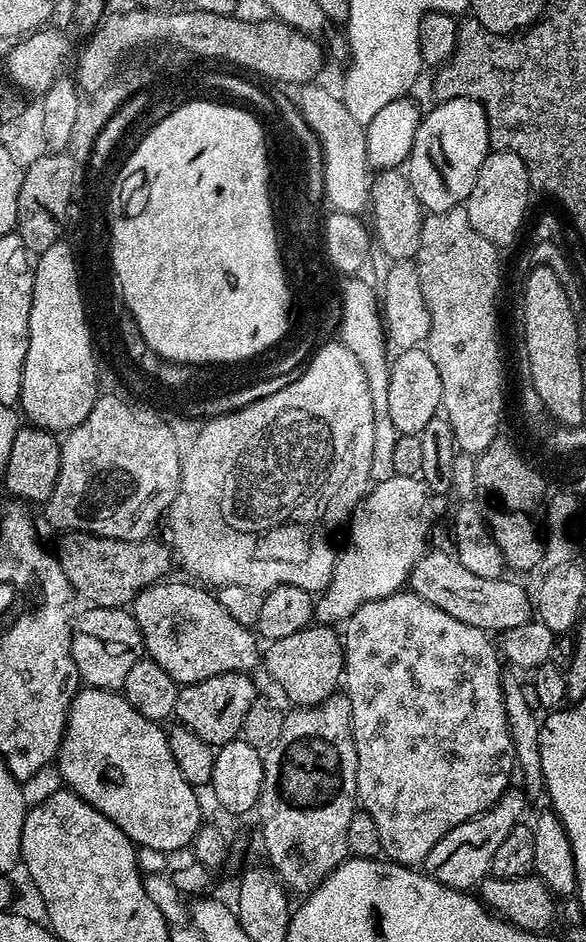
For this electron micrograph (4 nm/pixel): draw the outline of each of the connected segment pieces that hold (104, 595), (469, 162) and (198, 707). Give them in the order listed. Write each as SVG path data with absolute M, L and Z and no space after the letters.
M66 533L59 537L60 545L54 548L54 555L60 561L62 570L70 582L73 593L84 600L89 600L89 605L98 608L124 608L131 605L132 600L144 588L151 584L161 583L174 568L174 553L163 539L156 542L128 542L114 541L108 538L89 539L85 533Z
M470 98L442 100L423 113L420 125L414 134L414 146L406 161L406 175L421 208L429 213L445 212L451 208L461 207L467 201L470 190L474 190L474 178L482 170L482 162L490 151L488 147L488 123L484 107Z
M227 672L214 674L214 678L206 678L197 684L186 684L180 688L176 699L175 719L183 727L194 730L202 742L219 746L237 739L240 736L242 718L246 718L246 710L258 699L253 677L246 672Z

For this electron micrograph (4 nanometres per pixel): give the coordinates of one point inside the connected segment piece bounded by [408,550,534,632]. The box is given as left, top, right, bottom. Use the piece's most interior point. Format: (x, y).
(493, 605)

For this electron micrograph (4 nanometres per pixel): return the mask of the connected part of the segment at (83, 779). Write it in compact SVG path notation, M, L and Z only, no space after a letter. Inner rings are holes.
M81 687L76 697L73 698L68 711L68 725L64 728L64 737L60 743L59 764L60 776L68 783L65 785L71 791L77 792L86 802L90 802L90 806L94 806L94 810L106 814L106 818L110 818L110 822L114 822L114 826L118 826L118 830L125 832L131 838L132 843L137 846L151 846L153 850L175 854L179 848L187 849L191 845L192 839L202 826L202 817L198 801L195 798L195 787L190 782L186 782L186 778L182 778L182 770L178 770L178 762L174 762L174 754L170 754L167 731L157 721L138 714L138 710L134 710L134 706L130 706L130 702L119 691L110 688Z

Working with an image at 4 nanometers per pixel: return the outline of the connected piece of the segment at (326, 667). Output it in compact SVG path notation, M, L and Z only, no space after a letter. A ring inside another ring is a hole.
M312 622L307 628L290 634L289 637L269 641L262 652L262 668L265 668L292 705L312 708L333 696L341 687L344 646L335 627Z

